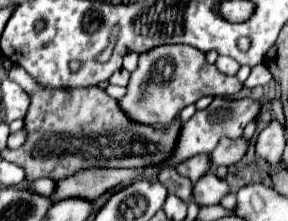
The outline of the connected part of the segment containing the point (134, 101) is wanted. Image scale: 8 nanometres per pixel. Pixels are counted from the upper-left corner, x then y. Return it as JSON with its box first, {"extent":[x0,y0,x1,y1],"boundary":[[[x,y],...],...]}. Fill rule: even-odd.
{"extent":[119,45,243,125],"boundary":[[[159,45],[157,49],[139,55],[139,67],[131,73],[127,95],[119,101],[119,105],[133,121],[167,125],[183,107],[195,103],[203,95],[231,97],[241,89],[243,85],[237,77],[223,75],[215,65],[207,63],[205,53],[193,49],[191,45]]]}

